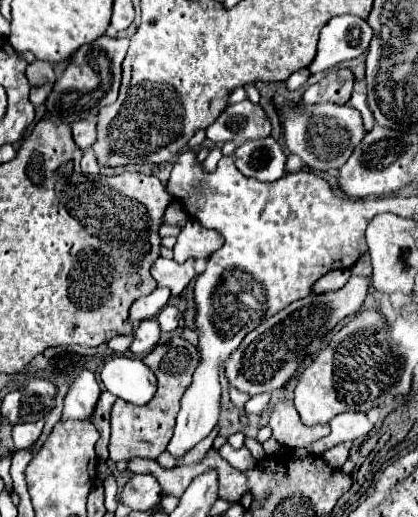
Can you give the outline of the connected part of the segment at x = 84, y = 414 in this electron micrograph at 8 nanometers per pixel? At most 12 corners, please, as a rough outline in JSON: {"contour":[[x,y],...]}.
{"contour":[[83,370],[63,400],[61,420],[93,418],[101,388]]}

